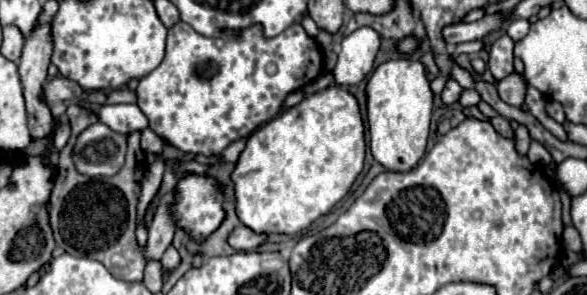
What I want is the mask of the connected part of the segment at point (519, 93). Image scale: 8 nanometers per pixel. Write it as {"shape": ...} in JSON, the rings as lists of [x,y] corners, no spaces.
{"shape":[[[509,74],[507,78],[503,78],[499,84],[497,84],[497,90],[499,90],[499,96],[511,104],[511,106],[521,106],[523,100],[525,100],[525,94],[527,94],[527,80],[523,74]]]}

